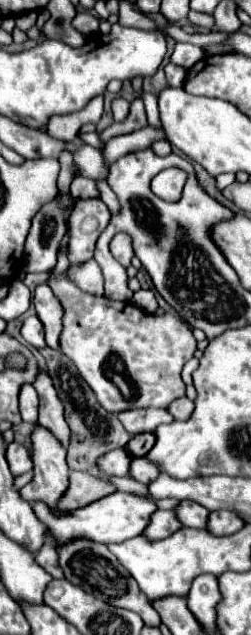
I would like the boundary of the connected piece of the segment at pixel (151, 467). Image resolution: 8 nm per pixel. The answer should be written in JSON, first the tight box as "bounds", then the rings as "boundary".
{"bounds":[129,456,159,484],"boundary":[[[145,456],[133,458],[129,476],[135,478],[135,480],[139,480],[139,482],[143,482],[143,484],[147,484],[147,482],[153,482],[159,476],[159,466],[155,466],[155,462],[151,462]]]}

